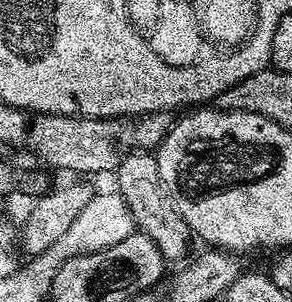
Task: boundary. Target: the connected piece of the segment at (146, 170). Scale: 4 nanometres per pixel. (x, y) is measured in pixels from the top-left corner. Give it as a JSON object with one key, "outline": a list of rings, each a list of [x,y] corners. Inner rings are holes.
{"outline":[[[152,152],[129,154],[117,167],[115,178],[116,188],[127,201],[140,232],[155,241],[167,261],[181,258],[188,251],[191,241],[193,242],[193,234],[186,219],[179,213],[175,199],[159,177],[156,156]]]}

